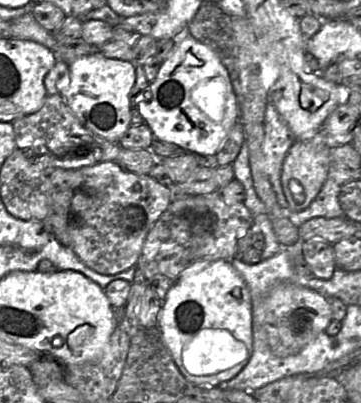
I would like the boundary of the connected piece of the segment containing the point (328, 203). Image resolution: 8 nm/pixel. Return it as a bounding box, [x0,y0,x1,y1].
[287,173,344,227]

